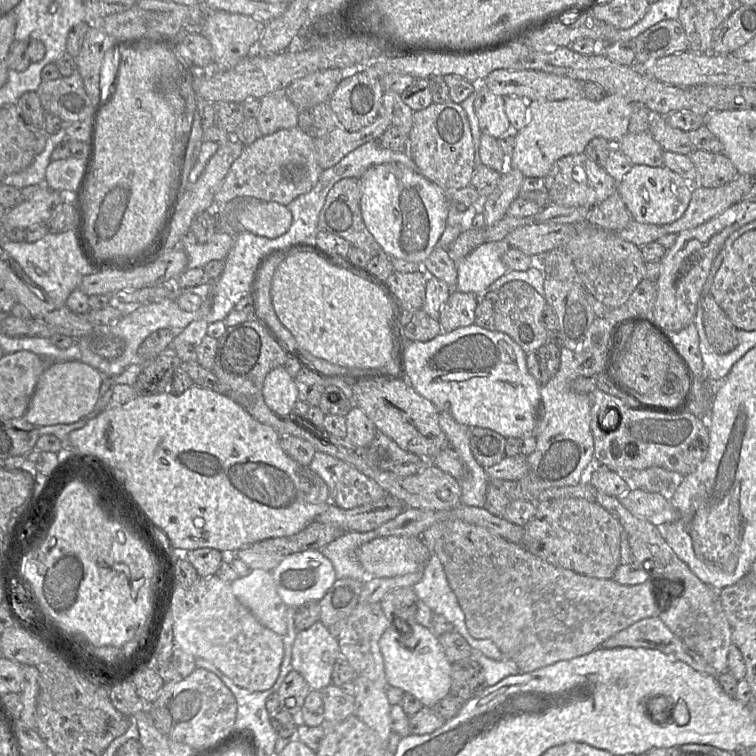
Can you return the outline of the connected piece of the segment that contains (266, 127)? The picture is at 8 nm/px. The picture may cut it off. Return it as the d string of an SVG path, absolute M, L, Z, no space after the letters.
M276 91L260 99L256 117L262 136L298 126L298 110L284 91Z

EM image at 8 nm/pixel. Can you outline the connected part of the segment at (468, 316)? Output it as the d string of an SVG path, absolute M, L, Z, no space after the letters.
M452 290L440 311L439 323L442 332L448 333L460 327L474 324L479 296Z

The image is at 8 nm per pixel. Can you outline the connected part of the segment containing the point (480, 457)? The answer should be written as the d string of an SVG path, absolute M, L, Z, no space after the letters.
M470 427L472 454L484 469L501 462L505 457L506 438L499 433L479 427Z

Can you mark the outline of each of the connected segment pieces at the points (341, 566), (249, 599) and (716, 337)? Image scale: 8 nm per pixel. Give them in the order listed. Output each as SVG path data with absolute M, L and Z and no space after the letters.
M346 531L320 550L332 563L337 578L364 581L368 577L358 560L358 549L365 542L375 539L376 532Z
M252 569L247 576L238 577L230 586L238 601L263 626L284 636L287 606L276 590L271 571Z
M711 293L703 298L703 326L708 342L717 354L727 354L737 346L738 329Z

